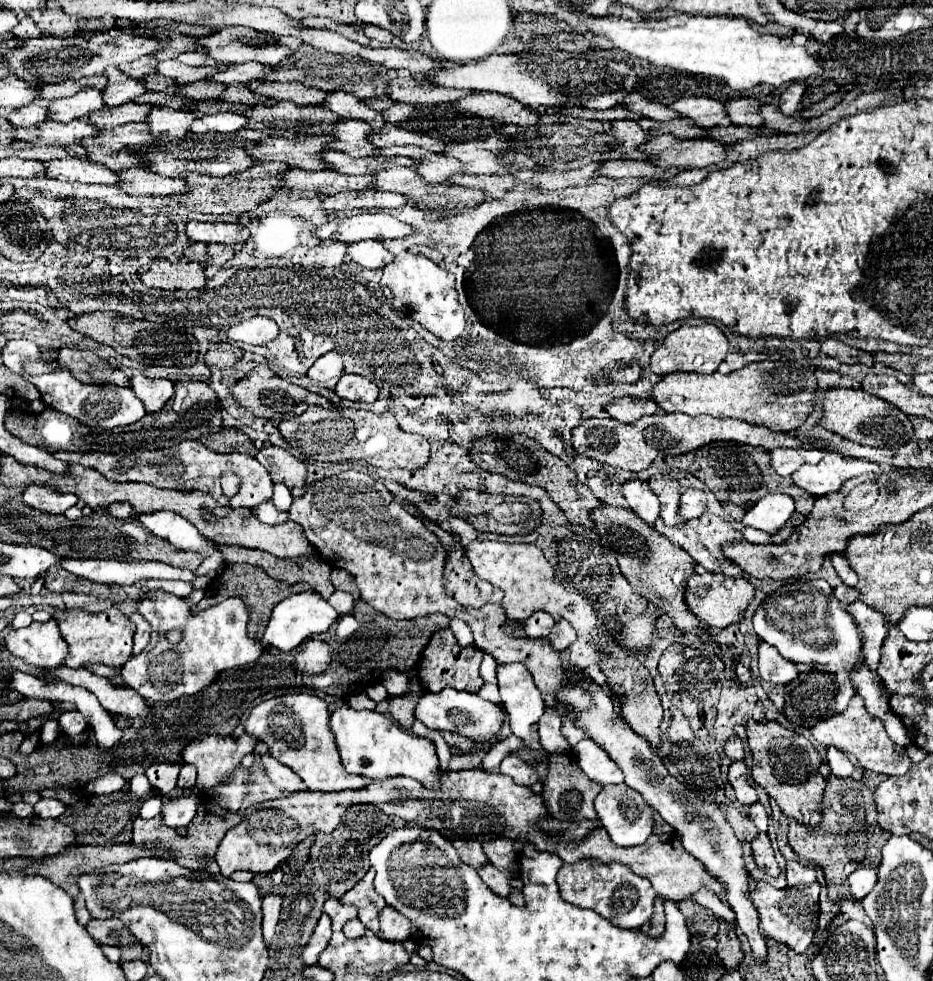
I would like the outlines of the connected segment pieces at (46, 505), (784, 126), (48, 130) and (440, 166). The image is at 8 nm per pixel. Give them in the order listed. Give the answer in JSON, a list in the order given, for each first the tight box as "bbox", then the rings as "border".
[{"bbox":[22,485,78,515],"border":[[[30,485],[22,489],[22,499],[30,507],[36,507],[40,511],[54,513],[54,515],[62,515],[66,509],[70,509],[78,501],[78,497],[72,493],[56,493],[44,485]]]},{"bbox":[760,105,806,133],"border":[[[762,105],[760,113],[764,115],[764,127],[774,133],[800,133],[806,119],[794,115],[794,117],[782,117],[774,105]]]},{"bbox":[14,119,98,145],"border":[[[76,119],[70,123],[56,123],[56,121],[42,121],[32,127],[20,127],[14,131],[16,141],[28,143],[42,143],[42,145],[74,145],[82,139],[94,137],[98,129],[90,125],[86,119]]]},{"bbox":[380,147,462,183],"border":[[[388,147],[380,149],[380,155],[406,155],[406,157],[414,157],[416,161],[420,161],[420,165],[416,167],[416,173],[426,181],[426,183],[444,183],[446,177],[454,175],[454,173],[462,173],[462,163],[456,161],[454,157],[446,157],[446,155],[436,155],[436,153],[428,153],[426,149],[418,149],[410,151],[410,147],[392,147],[394,151],[388,151]]]}]

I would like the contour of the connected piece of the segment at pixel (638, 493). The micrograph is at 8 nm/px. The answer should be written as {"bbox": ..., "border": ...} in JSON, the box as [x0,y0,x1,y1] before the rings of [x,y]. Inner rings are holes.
{"bbox":[622,481,660,527],"border":[[[630,481],[622,487],[622,493],[628,501],[628,507],[648,525],[654,527],[658,515],[660,515],[660,503],[656,499],[656,495],[650,491],[648,483],[642,481]]]}

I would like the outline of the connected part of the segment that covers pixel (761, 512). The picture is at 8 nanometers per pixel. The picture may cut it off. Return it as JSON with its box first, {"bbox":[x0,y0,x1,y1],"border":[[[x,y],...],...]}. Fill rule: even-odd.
{"bbox":[742,493,794,533],"border":[[[786,493],[764,495],[752,509],[746,511],[742,523],[766,533],[776,533],[794,513],[794,501]]]}

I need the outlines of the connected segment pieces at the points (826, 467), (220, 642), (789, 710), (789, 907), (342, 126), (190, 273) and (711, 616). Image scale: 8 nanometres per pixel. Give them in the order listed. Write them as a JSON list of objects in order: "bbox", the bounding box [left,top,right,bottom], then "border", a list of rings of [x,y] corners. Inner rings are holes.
[{"bbox":[792,453,880,497],"border":[[[824,453],[822,461],[818,465],[802,465],[794,475],[792,481],[804,489],[806,493],[810,493],[812,497],[822,497],[830,491],[836,491],[846,479],[854,477],[854,475],[862,475],[862,473],[878,473],[880,465],[878,463],[870,463],[870,461],[860,461],[854,457],[844,457],[838,453]],[[806,477],[814,477],[812,485],[806,487],[804,479]]]},{"bbox":[120,591,264,705],"border":[[[152,591],[150,599],[138,603],[138,611],[152,625],[152,639],[140,655],[130,657],[120,669],[120,675],[126,685],[136,689],[152,705],[170,703],[184,695],[196,695],[214,683],[222,671],[254,663],[264,649],[260,641],[248,639],[246,635],[248,609],[238,597],[230,597],[198,615],[190,615],[190,607],[184,599],[164,591]],[[168,629],[182,629],[184,639],[178,645],[168,643]]]},{"bbox":[784,669,834,727],"border":[[[812,669],[786,685],[784,715],[796,727],[812,727],[818,719],[834,715],[834,675]]]},{"bbox":[748,881,820,953],"border":[[[756,881],[748,887],[748,899],[758,911],[760,917],[760,929],[766,937],[772,937],[796,953],[804,953],[808,945],[812,943],[814,931],[816,931],[816,919],[820,913],[818,907],[818,893],[820,893],[820,883],[810,883],[810,885],[794,885],[786,889],[774,889],[766,881]]]},{"bbox":[328,121,376,157],"border":[[[338,121],[334,123],[332,137],[334,141],[328,143],[328,149],[348,153],[352,157],[366,157],[376,155],[376,147],[368,139],[370,125],[364,121]]]},{"bbox":[138,259,206,291],"border":[[[154,259],[138,269],[138,279],[144,285],[160,287],[164,291],[194,291],[206,285],[204,269],[200,263],[170,263]]]},{"bbox":[684,573,754,625],"border":[[[704,573],[694,574],[688,583],[686,583],[686,591],[684,591],[684,601],[688,605],[688,609],[702,621],[706,621],[706,625],[734,625],[742,619],[748,603],[754,597],[754,587],[750,585],[750,581],[746,577],[724,577],[722,573]]]}]

